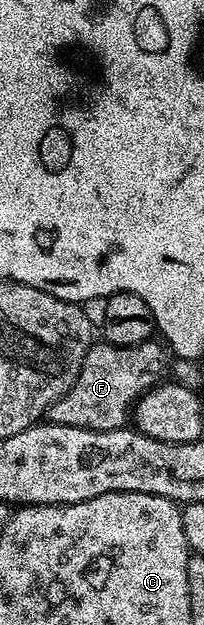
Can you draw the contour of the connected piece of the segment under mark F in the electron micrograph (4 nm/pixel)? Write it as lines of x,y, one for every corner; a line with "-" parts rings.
155,339
131,345
128,349
106,343
92,344
73,387
69,387
69,391
51,405
50,420
57,425
93,431
124,428
137,402
146,397
155,386
162,385
168,376
167,357
169,358
168,350

